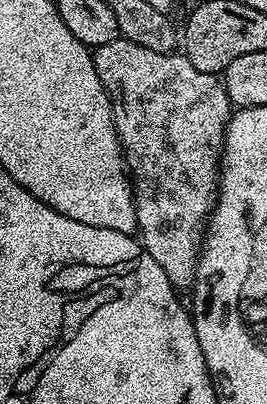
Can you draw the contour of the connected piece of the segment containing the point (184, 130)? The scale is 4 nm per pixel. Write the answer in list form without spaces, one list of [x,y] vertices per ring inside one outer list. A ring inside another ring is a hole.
[[[122,37],[109,41],[109,45],[94,48],[95,68],[101,85],[107,90],[111,98],[111,116],[115,118],[115,132],[119,134],[119,146],[123,148],[125,166],[131,181],[131,194],[135,196],[135,212],[137,213],[137,238],[143,247],[165,269],[165,277],[175,286],[175,290],[183,293],[194,288],[195,270],[199,264],[199,253],[203,250],[203,236],[207,230],[207,220],[211,218],[211,211],[215,208],[215,197],[219,194],[219,168],[223,157],[223,138],[227,132],[227,122],[233,114],[233,104],[227,91],[223,88],[223,81],[219,75],[201,73],[197,65],[190,63],[182,53],[153,53],[153,49],[141,49],[133,41]]]

